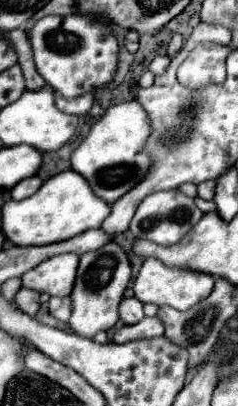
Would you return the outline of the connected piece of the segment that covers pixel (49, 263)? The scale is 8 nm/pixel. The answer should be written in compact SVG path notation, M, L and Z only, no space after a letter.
M63 253L51 257L21 277L23 287L35 289L39 293L45 291L49 295L59 295L59 297L69 295L77 275L77 263L79 263L79 255Z

